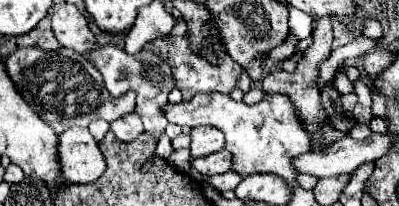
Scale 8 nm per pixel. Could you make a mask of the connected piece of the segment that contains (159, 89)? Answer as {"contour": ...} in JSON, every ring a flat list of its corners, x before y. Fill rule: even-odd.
{"contour":[[101,46,89,52,89,62,101,72,105,88,109,90,111,96,123,96,129,90,137,94,137,106,135,112,141,116,145,132,153,136,161,136,165,132,165,126,169,124,163,106,167,104,167,94,173,90,175,80,171,74,171,68,153,52,139,52,139,54,127,54,125,50,117,46]]}

